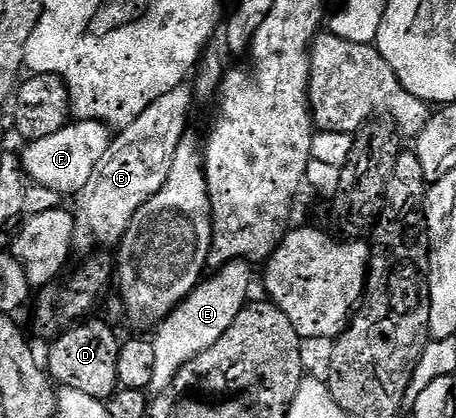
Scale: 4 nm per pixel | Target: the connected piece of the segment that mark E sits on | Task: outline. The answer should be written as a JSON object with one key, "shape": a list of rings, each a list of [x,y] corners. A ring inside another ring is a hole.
{"shape":[[[246,260],[229,262],[217,267],[205,280],[198,283],[191,294],[174,307],[169,314],[161,319],[162,327],[158,335],[153,335],[152,341],[156,348],[156,373],[152,375],[150,390],[155,395],[162,394],[172,384],[176,372],[188,364],[200,352],[212,348],[228,328],[232,328],[232,320],[240,316],[240,312],[248,304],[250,294],[250,281],[254,274],[251,263]],[[210,278],[210,279],[209,279]],[[247,297],[247,298],[246,298]]]}

